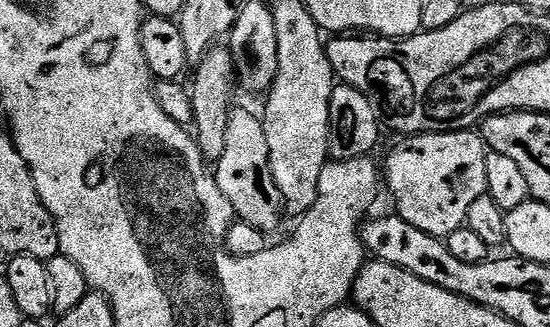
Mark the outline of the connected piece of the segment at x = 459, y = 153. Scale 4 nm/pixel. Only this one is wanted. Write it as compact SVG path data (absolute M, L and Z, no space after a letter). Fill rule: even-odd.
M477 130L468 131L431 131L429 135L412 135L403 138L390 151L384 163L384 187L390 190L394 198L393 210L408 225L416 225L416 229L424 229L424 233L445 240L446 236L456 233L456 229L466 226L468 209L476 197L486 194L486 174L484 161L487 146Z

